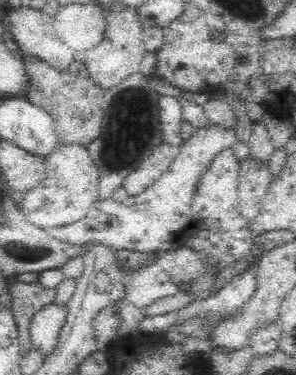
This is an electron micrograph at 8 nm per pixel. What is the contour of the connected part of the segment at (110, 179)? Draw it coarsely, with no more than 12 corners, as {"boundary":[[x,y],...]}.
{"boundary":[[140,70],[105,92],[87,146],[97,201],[162,142],[161,87]]}

